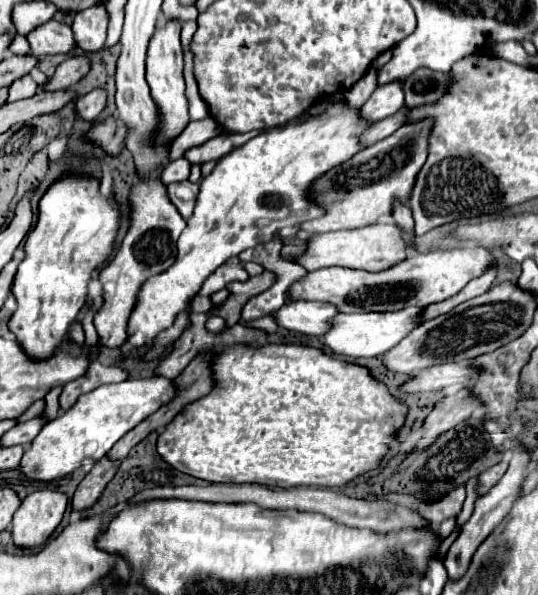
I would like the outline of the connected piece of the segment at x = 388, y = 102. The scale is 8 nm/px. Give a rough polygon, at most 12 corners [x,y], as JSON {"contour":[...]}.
{"contour":[[401,83],[377,87],[361,119],[381,121],[403,107]]}

